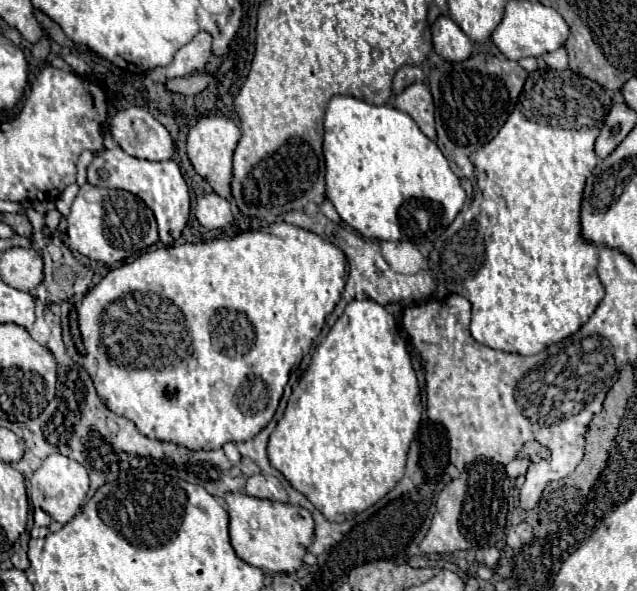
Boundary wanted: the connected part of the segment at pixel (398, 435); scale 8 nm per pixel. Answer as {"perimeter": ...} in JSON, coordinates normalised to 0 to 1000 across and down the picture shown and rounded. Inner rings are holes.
{"perimeter":[[[568,506],[568,509],[553,509],[546,513],[543,526],[537,530],[537,536],[524,547],[524,553],[518,557],[518,563],[512,567],[512,574],[496,587],[490,611],[468,648],[468,658],[458,663],[449,689],[446,706],[436,712],[433,726],[424,736],[421,746],[421,773],[424,783],[455,814],[455,821],[477,834],[493,854],[496,861],[505,865],[505,871],[518,882],[540,882],[540,868],[565,868],[575,865],[578,858],[584,858],[584,851],[597,848],[634,804],[634,783],[637,783],[637,766],[644,756],[644,746],[650,743],[650,733],[656,726],[662,706],[662,675],[659,675],[659,655],[656,655],[656,641],[653,631],[647,624],[644,614],[644,601],[637,594],[637,577],[628,570],[628,563],[622,560],[622,547],[619,536],[590,509],[584,506]]]}

